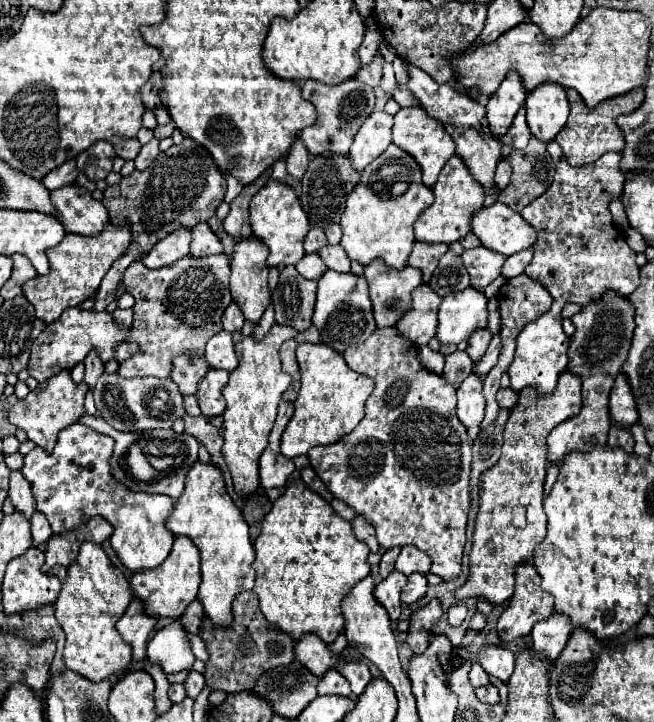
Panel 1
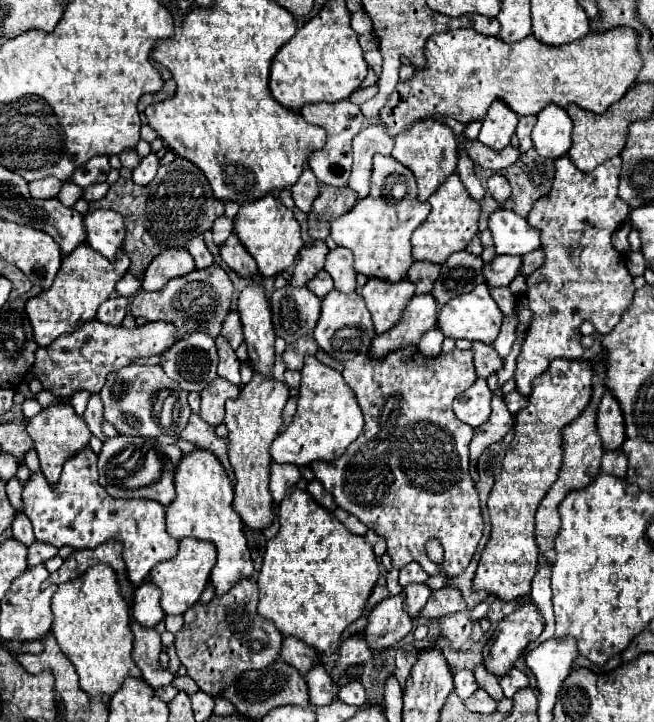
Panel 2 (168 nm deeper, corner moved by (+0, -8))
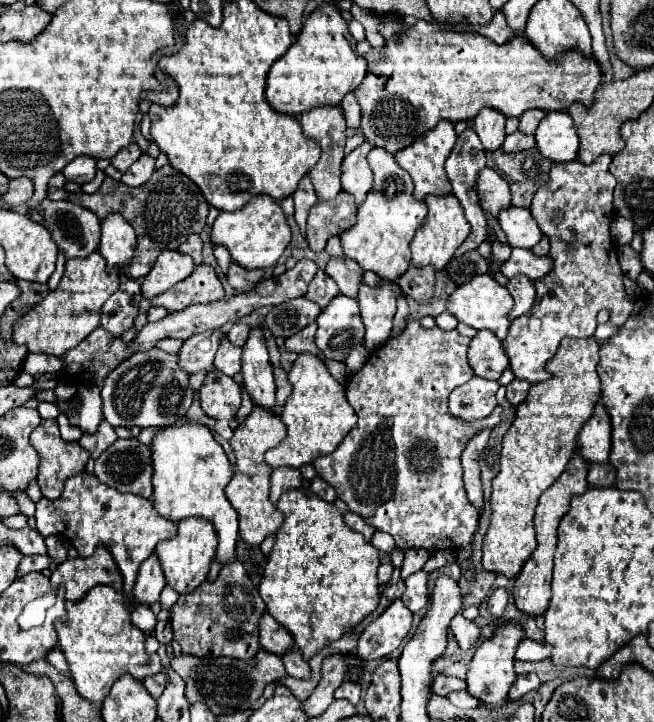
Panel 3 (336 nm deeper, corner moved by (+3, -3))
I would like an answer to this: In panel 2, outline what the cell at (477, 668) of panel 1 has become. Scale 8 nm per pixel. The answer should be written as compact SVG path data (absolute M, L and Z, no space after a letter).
M461 670L461 672L455 672L453 676L455 676L455 692L461 700L471 698L479 690L479 684L471 670Z

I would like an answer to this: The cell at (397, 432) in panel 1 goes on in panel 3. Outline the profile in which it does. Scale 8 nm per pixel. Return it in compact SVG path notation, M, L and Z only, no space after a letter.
M408 319L406 327L398 335L388 337L382 347L372 351L362 371L350 377L346 397L358 415L358 423L336 451L314 461L316 473L336 489L348 509L358 513L374 529L390 533L398 549L464 549L478 529L478 511L466 499L462 483L460 455L464 445L468 445L476 433L488 427L494 429L502 421L502 409L498 407L488 419L470 423L456 421L456 417L448 413L448 395L452 389L470 381L472 371L466 359L468 345L470 337L460 335L456 329L424 329L418 321Z

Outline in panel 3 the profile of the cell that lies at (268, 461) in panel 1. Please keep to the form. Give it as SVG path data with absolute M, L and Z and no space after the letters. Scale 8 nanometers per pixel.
M292 467L274 469L272 479L270 479L270 501L276 505L282 493L290 489L298 489L300 485L302 485L302 477L298 469L292 469Z

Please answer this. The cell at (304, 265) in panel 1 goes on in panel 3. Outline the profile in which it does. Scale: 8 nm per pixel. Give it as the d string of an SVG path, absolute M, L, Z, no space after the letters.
M320 269L320 271L316 273L316 277L312 279L312 283L310 283L306 297L308 297L310 301L318 303L318 305L324 309L336 295L340 295L338 285Z

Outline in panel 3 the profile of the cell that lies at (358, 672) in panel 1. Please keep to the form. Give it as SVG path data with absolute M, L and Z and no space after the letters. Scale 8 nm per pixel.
M344 681L344 683L336 689L334 697L336 697L336 699L348 699L352 705L356 705L358 699L360 699L360 685L358 685L358 683Z

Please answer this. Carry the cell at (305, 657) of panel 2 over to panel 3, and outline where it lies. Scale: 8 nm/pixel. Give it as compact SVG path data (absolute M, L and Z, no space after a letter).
M264 613L260 621L260 645L270 653L282 655L294 647L294 641L292 635L282 625L278 625L278 621L272 615Z

